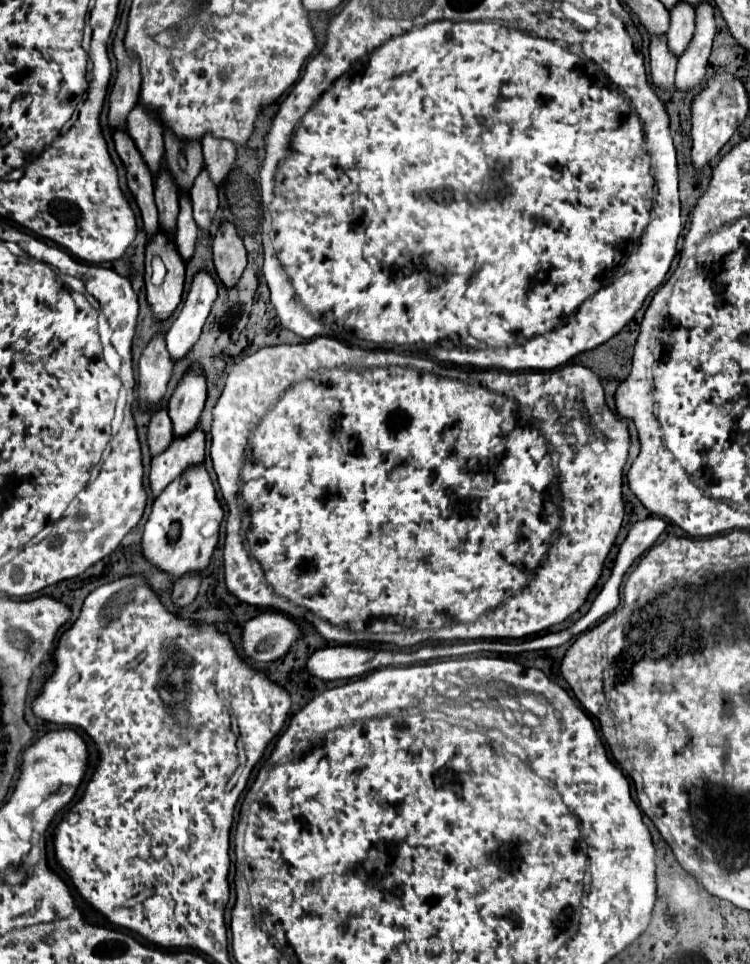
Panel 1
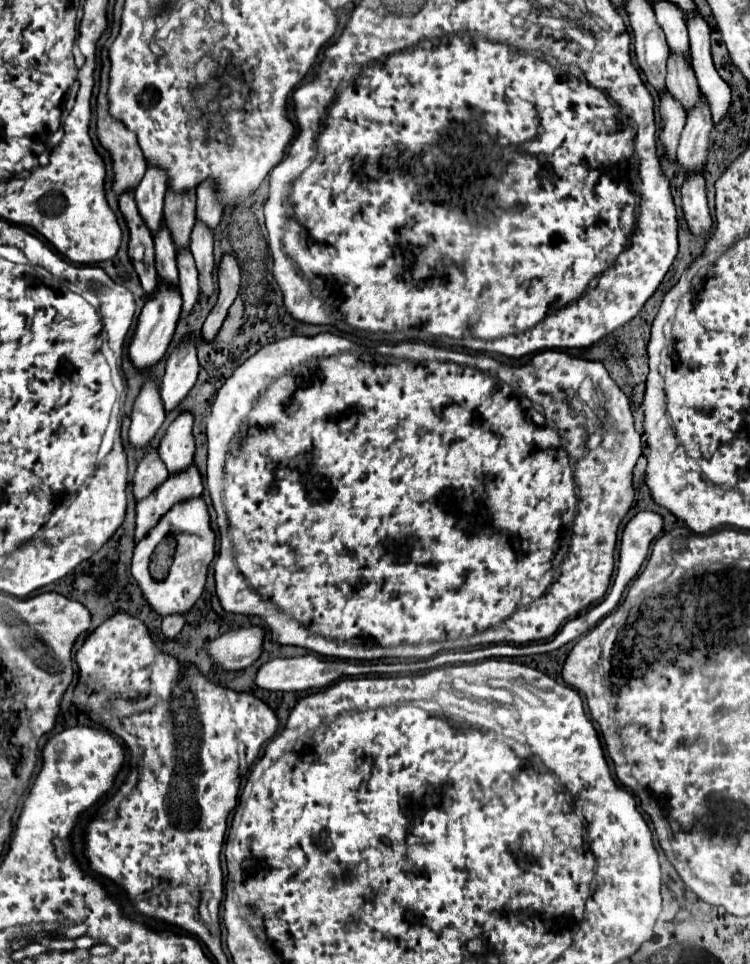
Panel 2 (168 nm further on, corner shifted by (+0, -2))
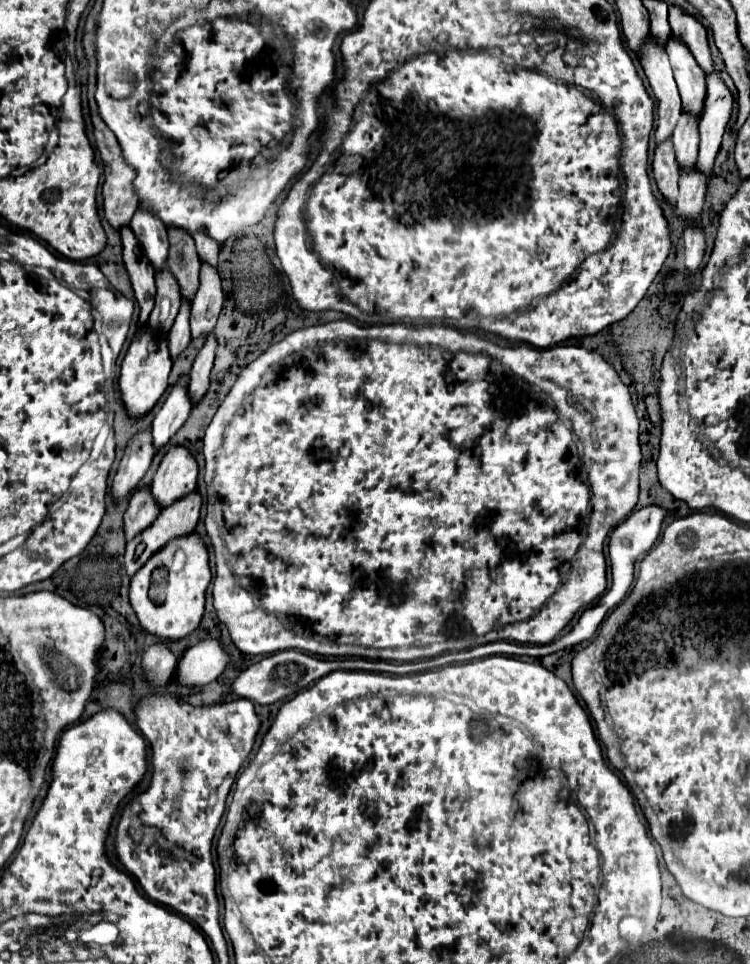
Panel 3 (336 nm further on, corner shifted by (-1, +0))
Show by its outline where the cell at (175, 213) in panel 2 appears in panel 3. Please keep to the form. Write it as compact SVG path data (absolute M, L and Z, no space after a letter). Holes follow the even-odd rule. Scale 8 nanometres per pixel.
M169 230L169 260L167 260L167 268L169 272L175 276L179 290L181 290L181 298L191 302L197 286L199 286L199 256L195 252L195 242L191 236L187 236L187 232L183 230Z

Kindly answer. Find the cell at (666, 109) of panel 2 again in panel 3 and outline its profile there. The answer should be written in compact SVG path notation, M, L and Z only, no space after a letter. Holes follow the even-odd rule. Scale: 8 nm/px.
M665 140L661 146L657 146L651 166L653 166L653 178L659 192L669 204L675 206L677 194L679 194L679 166L675 160L671 140Z

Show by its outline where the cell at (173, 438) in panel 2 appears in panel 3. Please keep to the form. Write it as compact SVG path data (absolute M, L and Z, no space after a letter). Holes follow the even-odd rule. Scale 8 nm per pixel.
M171 448L159 464L151 484L151 496L159 508L171 506L197 488L197 462L185 448Z

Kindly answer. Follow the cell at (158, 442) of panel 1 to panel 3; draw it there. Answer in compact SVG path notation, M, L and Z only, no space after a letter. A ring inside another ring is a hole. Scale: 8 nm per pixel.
M149 488L139 490L131 496L129 500L129 508L125 512L125 540L135 538L135 534L141 534L147 526L151 526L151 522L155 522L159 510L157 504L149 492Z

